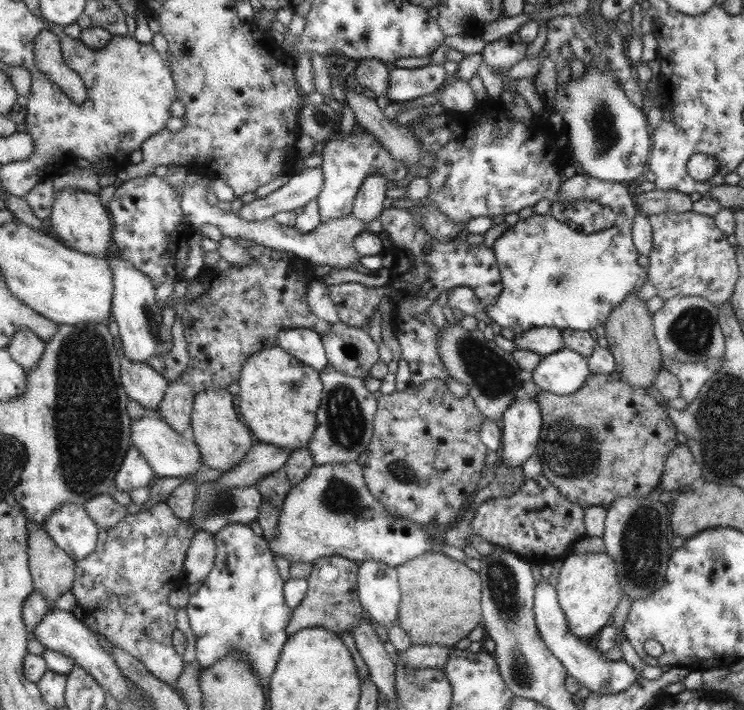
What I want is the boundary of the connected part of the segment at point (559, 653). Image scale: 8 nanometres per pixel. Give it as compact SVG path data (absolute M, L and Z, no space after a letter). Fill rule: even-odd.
M541 579L541 583L534 588L533 609L534 621L537 623L538 633L541 635L542 642L546 644L551 654L565 667L566 676L574 678L581 687L587 688L589 693L594 692L594 694L617 694L630 688L631 683L635 680L633 669L629 668L623 660L613 661L613 664L611 664L609 660L605 660L601 656L596 647L591 648L583 639L575 638L576 636L570 631L570 627L567 626L566 615L563 614L562 607L559 606L557 591L551 585L547 585L546 579Z

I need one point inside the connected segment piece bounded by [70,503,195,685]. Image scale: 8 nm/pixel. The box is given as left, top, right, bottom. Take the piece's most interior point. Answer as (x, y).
(123, 585)

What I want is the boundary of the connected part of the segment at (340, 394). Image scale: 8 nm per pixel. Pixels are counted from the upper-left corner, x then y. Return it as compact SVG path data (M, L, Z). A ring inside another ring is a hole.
M330 364L318 374L322 382L321 405L315 416L318 428L306 449L313 459L314 466L356 461L370 446L373 437L375 396L369 390L365 390L363 379L335 372Z

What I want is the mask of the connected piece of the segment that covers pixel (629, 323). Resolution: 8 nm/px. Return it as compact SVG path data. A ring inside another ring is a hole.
M632 292L614 312L607 317L604 325L606 331L607 349L615 362L614 372L622 376L631 387L647 389L654 385L659 371L663 370L660 350L657 350L657 339L654 337L654 326L645 310L645 304Z

